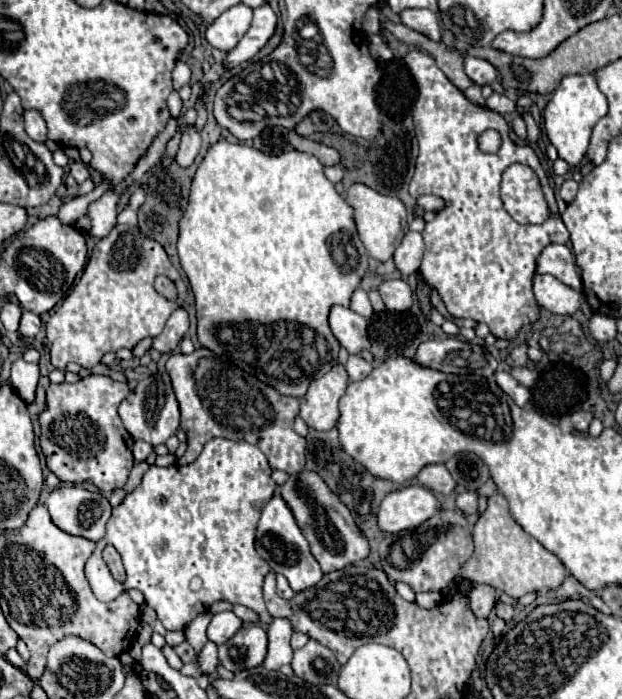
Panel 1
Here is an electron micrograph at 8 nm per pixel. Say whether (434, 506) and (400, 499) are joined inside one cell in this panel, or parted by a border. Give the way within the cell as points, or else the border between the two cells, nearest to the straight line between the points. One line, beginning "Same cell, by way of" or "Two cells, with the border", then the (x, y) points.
Same cell, by way of (418, 491)

